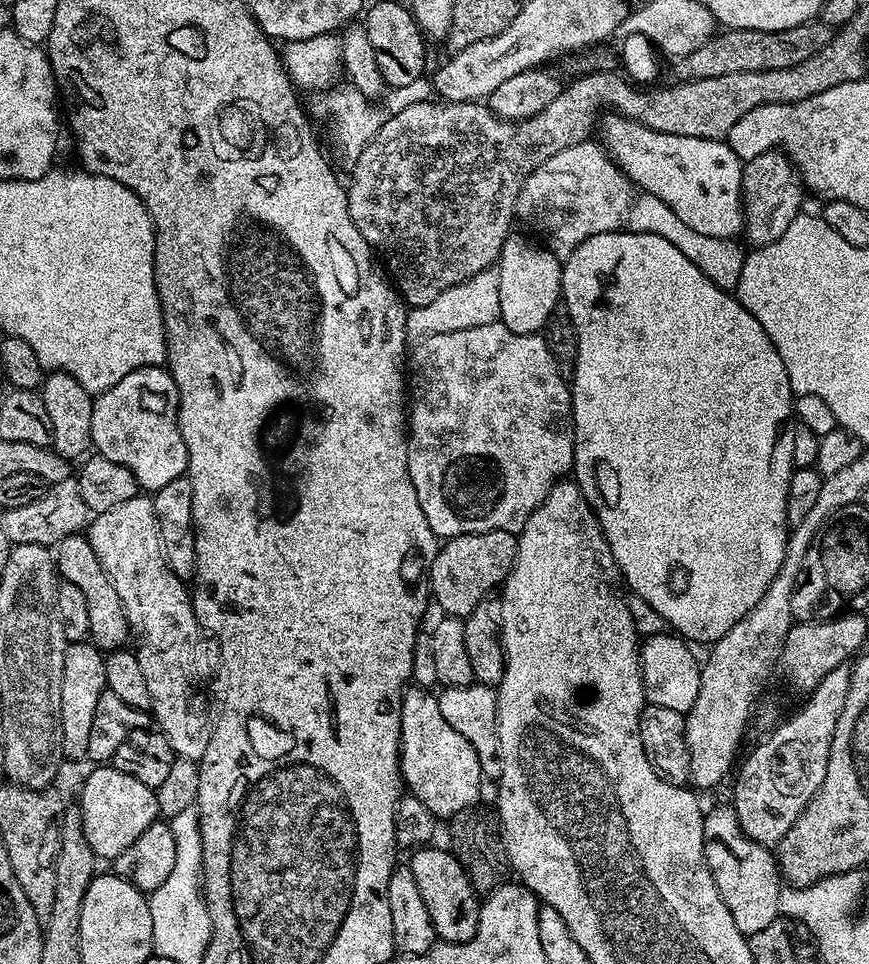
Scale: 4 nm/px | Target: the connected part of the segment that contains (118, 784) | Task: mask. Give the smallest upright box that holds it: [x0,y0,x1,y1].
[80,766,160,861]

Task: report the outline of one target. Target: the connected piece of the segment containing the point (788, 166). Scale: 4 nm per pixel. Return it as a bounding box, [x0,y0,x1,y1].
[742,150,806,246]

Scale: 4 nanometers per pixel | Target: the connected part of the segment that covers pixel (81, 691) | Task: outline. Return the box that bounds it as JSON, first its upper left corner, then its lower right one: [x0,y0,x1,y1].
[62,642,108,761]

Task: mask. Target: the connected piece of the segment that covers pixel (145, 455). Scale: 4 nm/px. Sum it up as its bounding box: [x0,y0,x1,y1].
[92,367,188,494]

